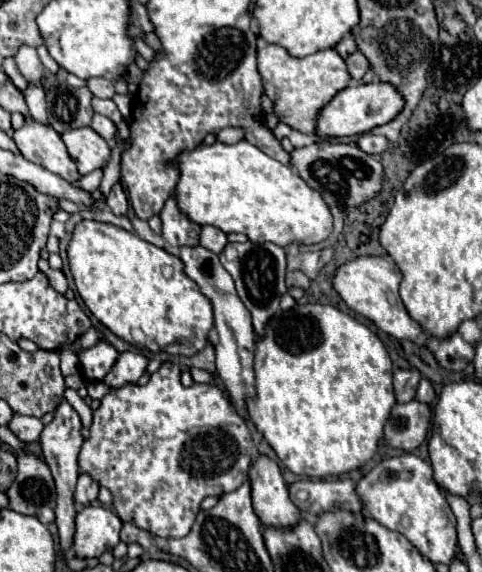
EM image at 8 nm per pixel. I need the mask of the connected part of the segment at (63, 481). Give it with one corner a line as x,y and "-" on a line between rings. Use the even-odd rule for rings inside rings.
62,401
56,411
54,411
54,419
44,427
40,443
42,443
42,451
44,451
44,459
54,475
56,481
56,491
58,491
58,505
56,505
56,525
58,525
58,533
60,533
60,545
64,549
64,553
70,551
72,545
72,535
74,535
74,517
76,517
76,507
74,507
74,487
76,487
76,479
78,479
78,453
82,447
82,435
80,435
82,423
78,413
72,409
72,405
68,401

